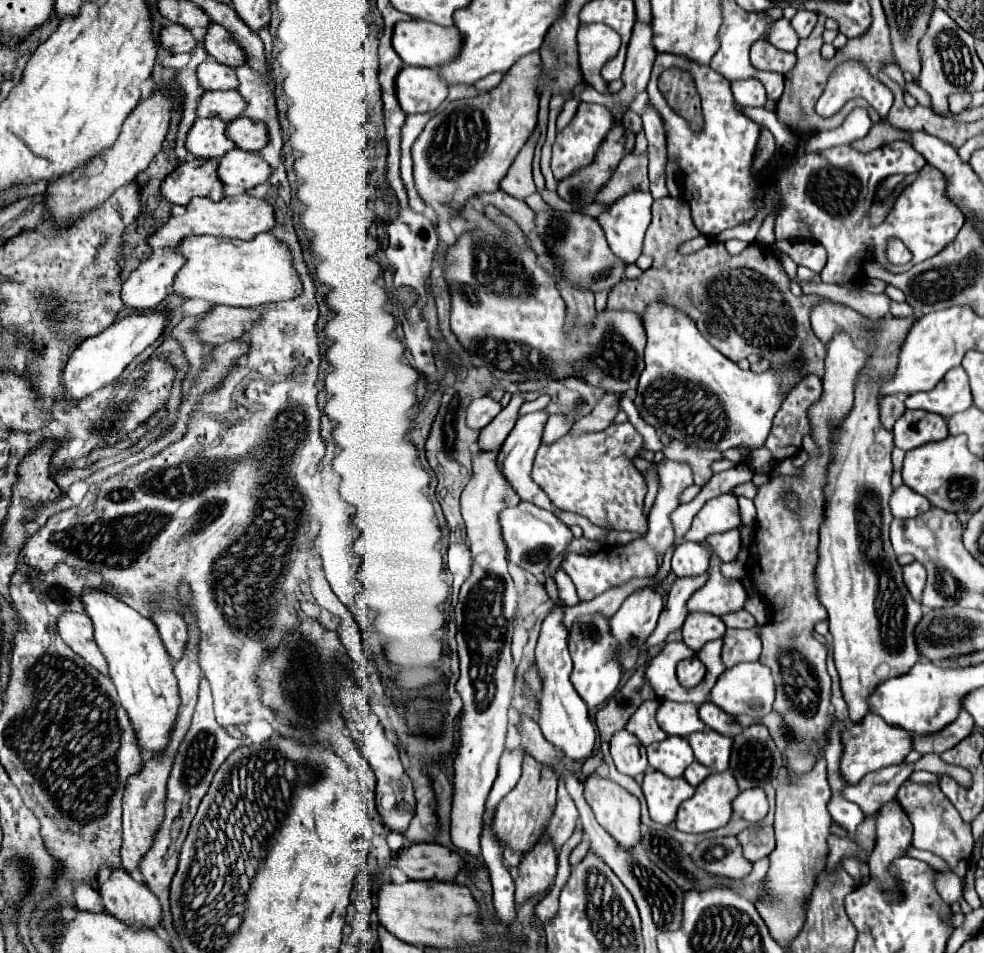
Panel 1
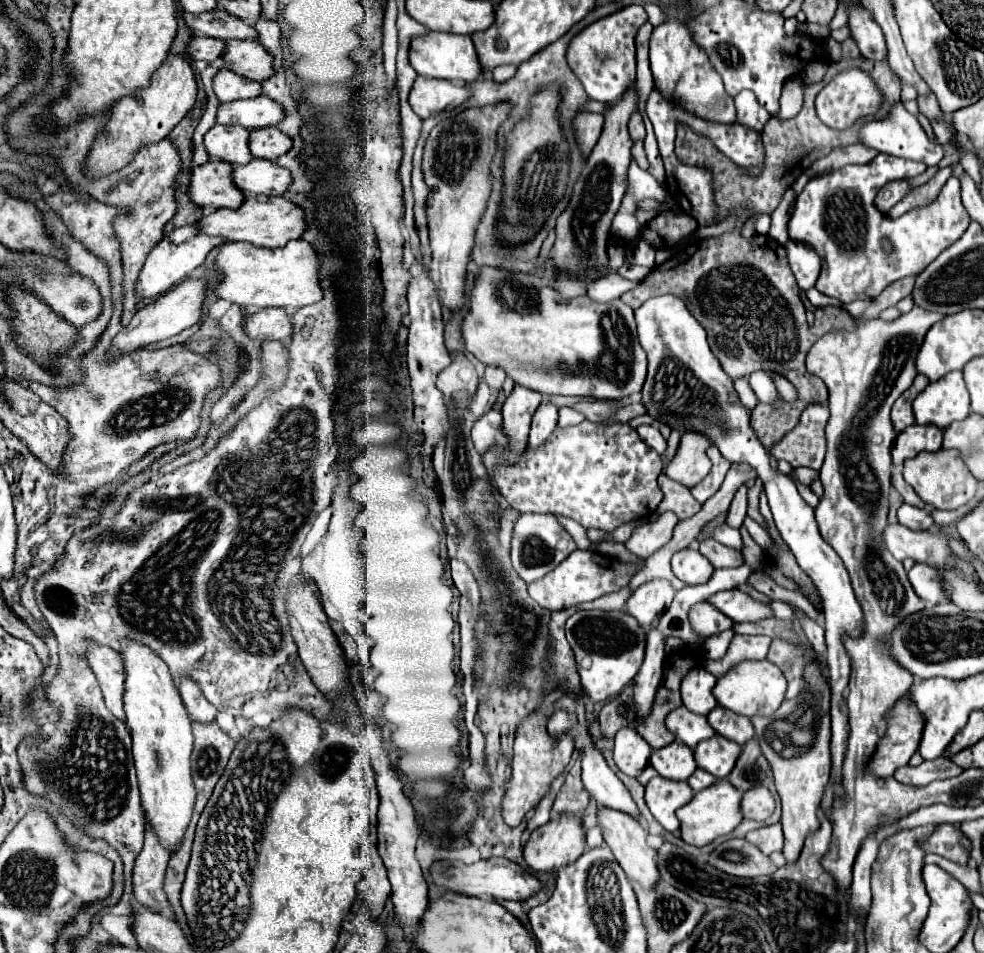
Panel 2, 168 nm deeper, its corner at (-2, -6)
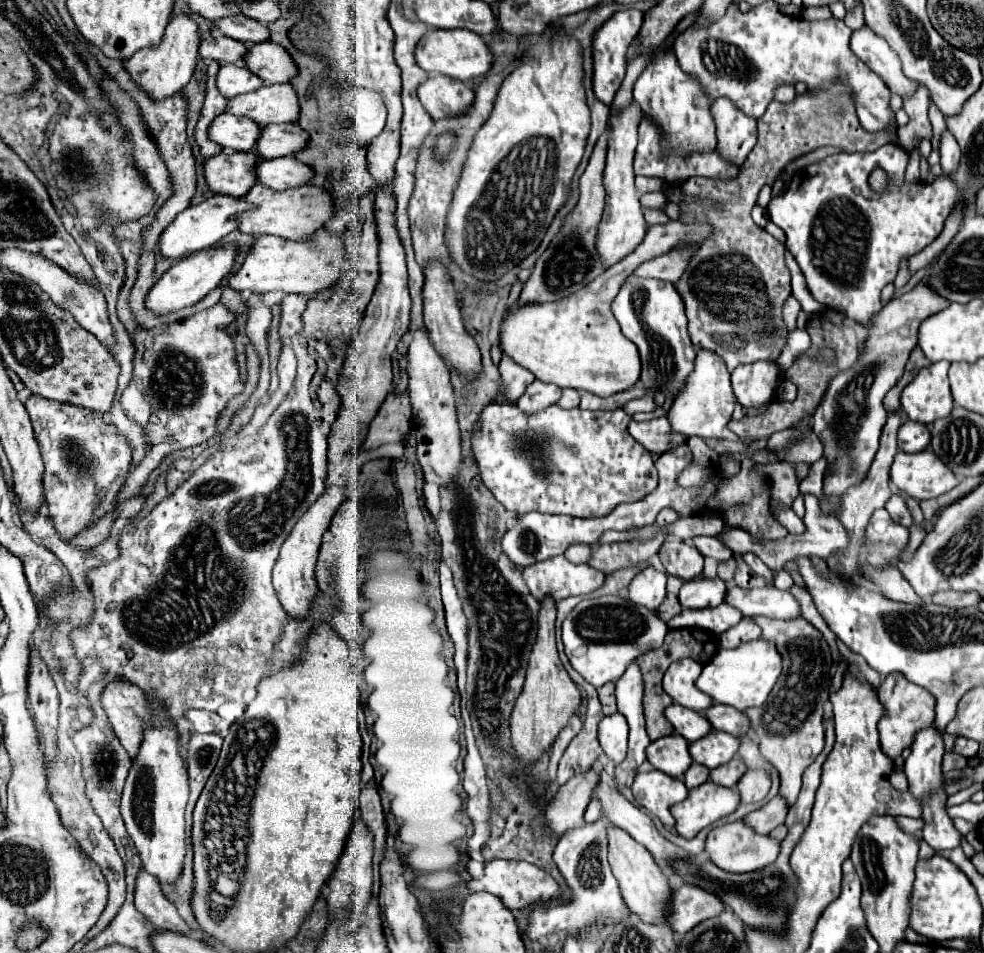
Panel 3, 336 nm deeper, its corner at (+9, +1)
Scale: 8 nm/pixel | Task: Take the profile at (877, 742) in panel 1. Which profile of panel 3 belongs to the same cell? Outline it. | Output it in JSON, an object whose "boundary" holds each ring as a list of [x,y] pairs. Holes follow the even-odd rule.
{"boundary":[[[888,675],[878,689],[878,697],[884,705],[884,715],[878,723],[880,745],[882,745],[882,751],[894,759],[906,747],[912,745],[912,739],[918,729],[930,727],[934,723],[936,699],[932,699],[932,693],[924,691],[920,685],[914,685],[908,679],[904,679],[904,675]]]}

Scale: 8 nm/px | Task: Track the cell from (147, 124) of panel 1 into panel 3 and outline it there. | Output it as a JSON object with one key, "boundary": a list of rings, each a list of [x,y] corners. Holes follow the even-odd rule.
{"boundary":[[[186,13],[174,15],[162,35],[162,41],[156,47],[148,47],[148,51],[136,51],[132,59],[126,59],[126,69],[134,77],[134,81],[148,91],[148,95],[156,101],[166,99],[180,89],[186,87],[190,81],[196,61],[198,61],[198,47],[200,47],[200,37],[198,37],[198,23],[192,21]]]}

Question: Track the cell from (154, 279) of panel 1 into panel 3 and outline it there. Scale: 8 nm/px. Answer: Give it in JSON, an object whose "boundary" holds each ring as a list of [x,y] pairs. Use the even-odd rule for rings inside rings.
{"boundary":[[[220,193],[206,199],[200,205],[188,207],[174,219],[174,223],[170,223],[162,231],[162,235],[160,235],[162,255],[168,259],[180,259],[190,253],[202,251],[206,247],[214,247],[222,237],[226,237],[228,233],[232,233],[236,229],[236,213],[248,211],[248,207],[252,207],[252,203],[244,203],[244,199],[236,199],[236,197],[228,197],[228,195],[220,195]]]}

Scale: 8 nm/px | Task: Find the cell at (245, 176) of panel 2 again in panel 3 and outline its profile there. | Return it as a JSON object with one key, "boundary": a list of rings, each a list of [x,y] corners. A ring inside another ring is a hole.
{"boundary":[[[278,157],[260,161],[256,167],[256,175],[260,183],[272,187],[274,191],[286,191],[308,185],[314,177],[314,171],[294,157]]]}

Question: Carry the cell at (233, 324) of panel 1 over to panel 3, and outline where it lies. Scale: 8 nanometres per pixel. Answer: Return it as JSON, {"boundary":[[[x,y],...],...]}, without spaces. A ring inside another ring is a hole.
{"boundary":[[[288,295],[282,299],[282,323],[280,323],[282,339],[290,339],[292,335],[302,331],[302,313],[308,301],[310,301],[308,295]]]}

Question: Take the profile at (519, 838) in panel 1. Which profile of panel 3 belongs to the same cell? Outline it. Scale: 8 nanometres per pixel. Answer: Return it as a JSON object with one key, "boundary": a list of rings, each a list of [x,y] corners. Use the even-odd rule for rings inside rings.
{"boundary":[[[544,599],[540,603],[538,635],[530,653],[526,683],[520,697],[516,699],[516,705],[510,717],[514,751],[516,755],[522,755],[524,763],[530,763],[530,765],[534,765],[540,759],[540,755],[554,743],[562,727],[568,723],[568,719],[576,713],[576,709],[582,703],[576,683],[570,679],[568,671],[560,663],[560,657],[556,651],[556,639],[554,639],[554,623],[556,623],[556,601]]]}

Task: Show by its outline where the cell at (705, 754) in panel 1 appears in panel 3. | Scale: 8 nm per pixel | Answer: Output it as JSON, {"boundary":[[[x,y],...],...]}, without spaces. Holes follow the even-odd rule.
{"boundary":[[[710,731],[706,737],[690,743],[690,753],[696,763],[706,765],[708,769],[716,769],[728,761],[732,761],[738,753],[740,739],[732,737],[726,731]]]}

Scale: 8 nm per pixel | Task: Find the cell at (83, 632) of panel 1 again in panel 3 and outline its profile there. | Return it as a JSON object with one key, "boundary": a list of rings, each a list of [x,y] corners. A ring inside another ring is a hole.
{"boundary":[[[114,681],[106,687],[106,691],[102,695],[102,705],[108,713],[110,723],[114,725],[114,731],[116,731],[120,743],[128,751],[130,759],[136,759],[136,751],[140,749],[140,739],[144,737],[144,719],[148,719],[148,703],[144,699],[142,689],[126,683],[126,681]]]}

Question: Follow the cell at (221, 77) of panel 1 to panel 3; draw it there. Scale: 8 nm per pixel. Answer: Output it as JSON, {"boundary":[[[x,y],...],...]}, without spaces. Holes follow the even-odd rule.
{"boundary":[[[222,65],[216,85],[226,99],[232,99],[242,93],[250,93],[262,87],[262,79],[240,65]]]}

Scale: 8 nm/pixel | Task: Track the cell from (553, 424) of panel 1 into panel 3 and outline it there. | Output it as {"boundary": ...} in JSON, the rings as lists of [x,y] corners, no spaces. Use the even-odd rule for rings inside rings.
{"boundary":[[[564,389],[562,397],[558,401],[558,405],[562,409],[574,409],[574,407],[578,407],[578,403],[580,403],[580,393],[576,389]]]}

